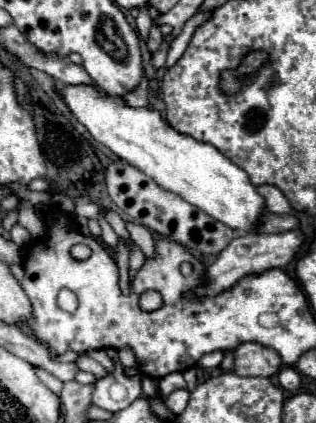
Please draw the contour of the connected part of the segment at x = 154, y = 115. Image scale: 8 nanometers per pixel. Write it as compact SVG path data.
M62 85L56 93L98 143L152 177L162 189L178 193L230 229L252 231L258 225L258 217L264 213L264 199L250 183L246 171L224 157L214 145L178 133L154 105L130 107L124 97L102 95L94 85Z

